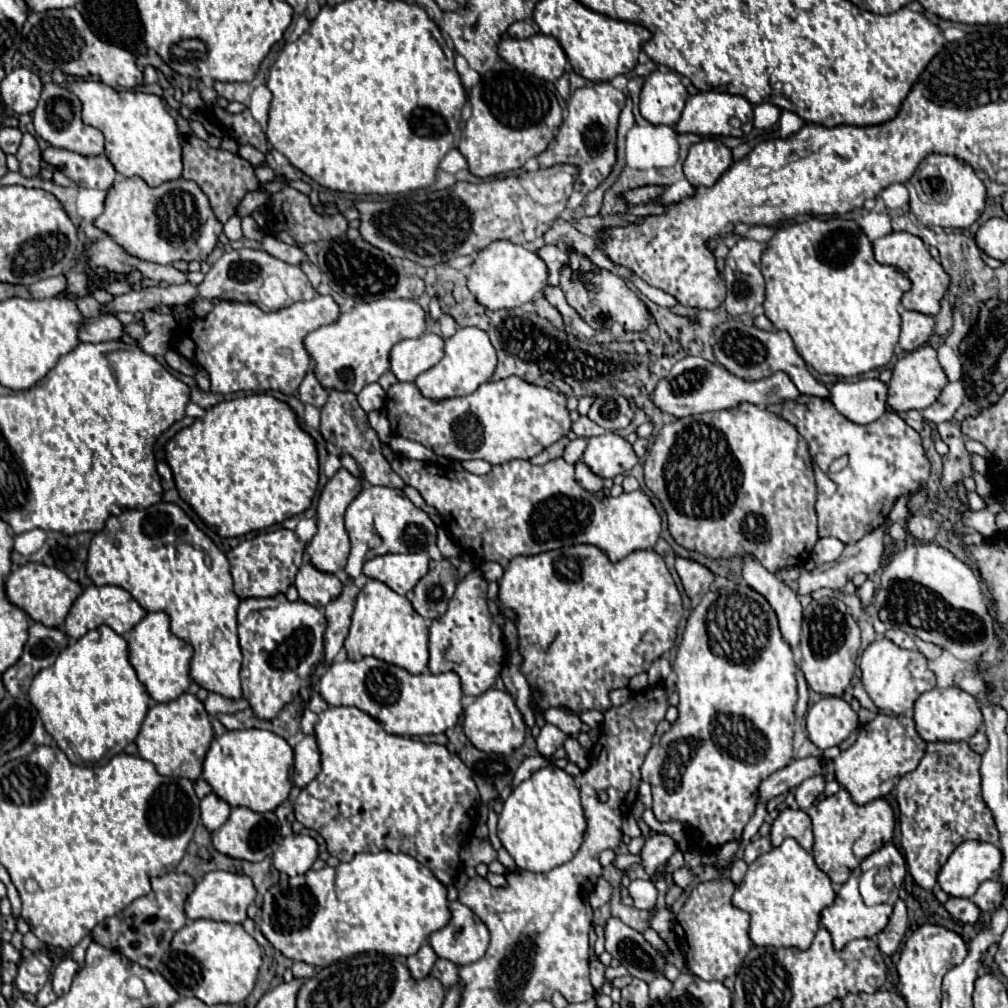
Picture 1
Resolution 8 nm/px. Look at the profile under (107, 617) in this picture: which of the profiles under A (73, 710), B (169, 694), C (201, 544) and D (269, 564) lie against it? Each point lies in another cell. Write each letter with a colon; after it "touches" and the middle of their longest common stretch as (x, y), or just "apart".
A: touches (96, 627)
B: touches (136, 623)
C: touches (126, 590)
D: apart

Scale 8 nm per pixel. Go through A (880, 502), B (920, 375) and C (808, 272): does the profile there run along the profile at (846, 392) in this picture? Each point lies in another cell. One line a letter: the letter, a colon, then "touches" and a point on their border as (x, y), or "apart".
A: touches (852, 420)
B: touches (887, 397)
C: touches (847, 378)

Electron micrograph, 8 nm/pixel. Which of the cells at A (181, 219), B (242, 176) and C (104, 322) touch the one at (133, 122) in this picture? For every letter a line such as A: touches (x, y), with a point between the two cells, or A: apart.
A: touches (146, 182)
B: touches (180, 157)
C: apart

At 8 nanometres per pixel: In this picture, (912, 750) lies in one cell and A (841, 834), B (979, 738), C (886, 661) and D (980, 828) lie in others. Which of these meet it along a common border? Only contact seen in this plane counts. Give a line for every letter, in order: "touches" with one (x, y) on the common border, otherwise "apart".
A: touches (857, 802)
B: apart
C: touches (893, 713)
D: touches (911, 770)

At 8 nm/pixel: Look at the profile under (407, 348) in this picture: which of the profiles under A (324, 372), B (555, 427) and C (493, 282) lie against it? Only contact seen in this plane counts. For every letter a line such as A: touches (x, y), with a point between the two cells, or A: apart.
A: touches (399, 342)
B: touches (406, 381)
C: apart

